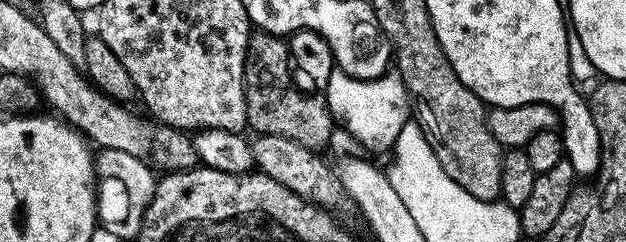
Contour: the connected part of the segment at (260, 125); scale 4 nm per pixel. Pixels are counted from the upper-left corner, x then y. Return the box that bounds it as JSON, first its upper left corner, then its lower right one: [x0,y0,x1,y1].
[245,30,334,151]

